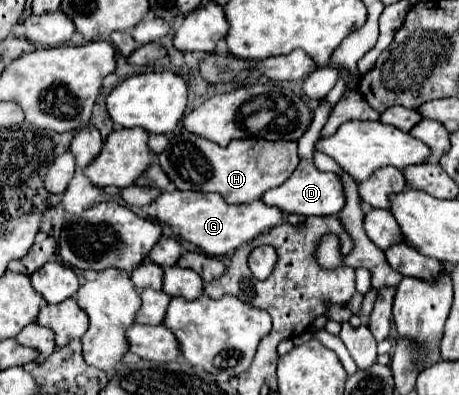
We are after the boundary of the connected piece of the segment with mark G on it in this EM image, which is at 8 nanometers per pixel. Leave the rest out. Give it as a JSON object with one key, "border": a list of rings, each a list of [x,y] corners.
{"border":[[[163,192],[149,208],[149,216],[169,224],[181,238],[197,246],[209,256],[231,256],[241,244],[253,240],[263,230],[277,226],[283,220],[283,212],[275,206],[261,204],[261,200],[249,204],[227,204],[221,194],[211,192]]]}

